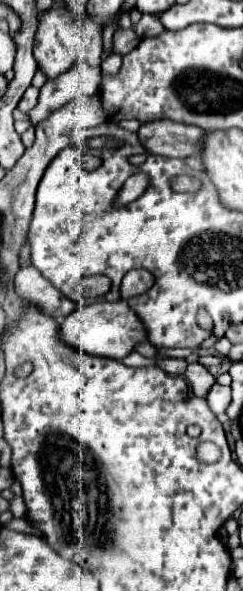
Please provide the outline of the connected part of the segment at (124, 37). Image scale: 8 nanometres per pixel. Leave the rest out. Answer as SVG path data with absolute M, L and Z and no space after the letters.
M133 29L129 31L115 31L115 37L113 37L113 43L115 43L115 53L129 53L131 49L135 49L135 45L139 43L141 39L135 35Z

